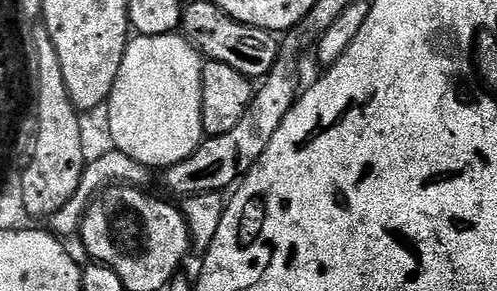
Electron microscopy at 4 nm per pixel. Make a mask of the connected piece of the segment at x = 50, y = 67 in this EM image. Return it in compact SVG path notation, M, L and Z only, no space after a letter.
M45 27L35 29L35 50L32 53L38 69L42 73L41 89L41 135L38 136L38 148L29 154L30 165L21 169L23 200L27 212L32 218L49 218L61 210L80 184L82 169L87 165L81 149L80 113L68 98L68 90L64 86L64 74L60 74L60 58L56 58L56 50L50 41Z

